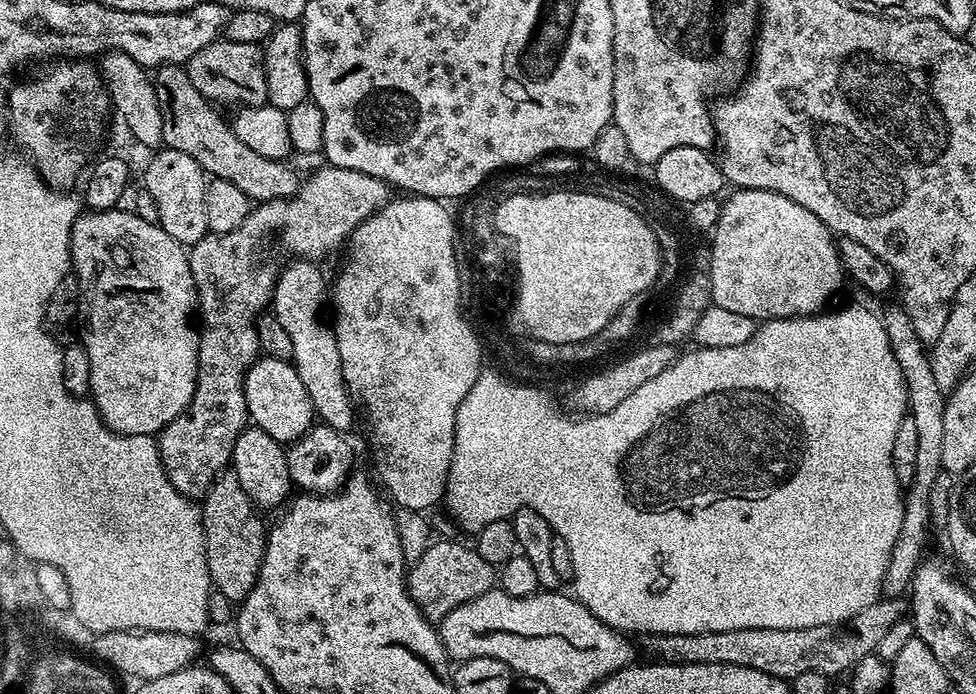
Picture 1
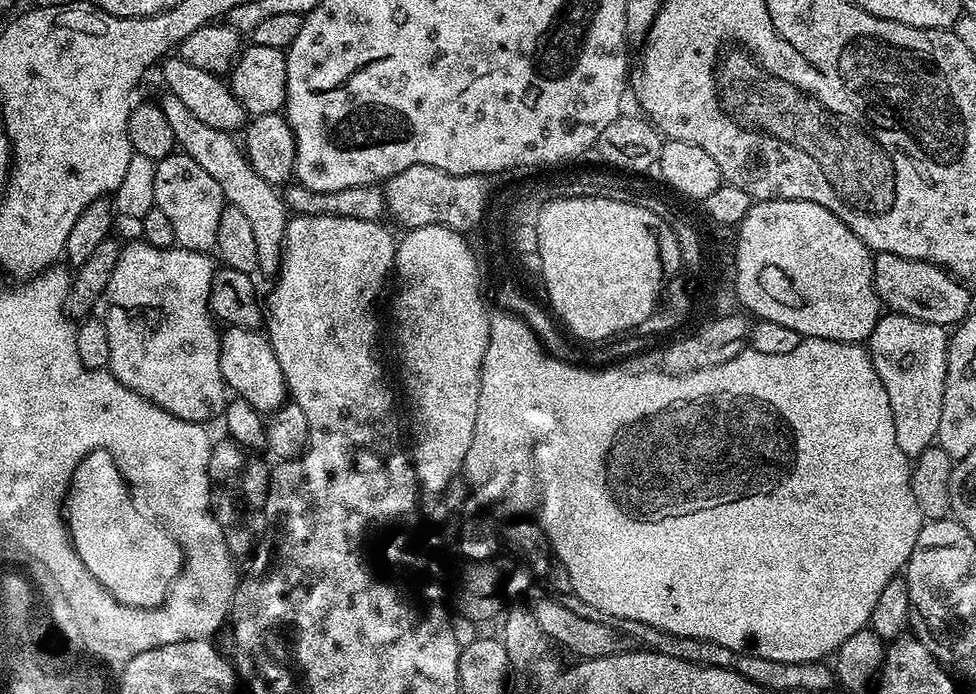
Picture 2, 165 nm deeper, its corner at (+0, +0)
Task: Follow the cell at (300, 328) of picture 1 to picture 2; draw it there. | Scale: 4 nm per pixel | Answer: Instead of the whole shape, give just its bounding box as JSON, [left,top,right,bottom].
[158,91,290,278]

